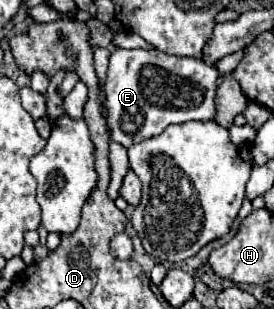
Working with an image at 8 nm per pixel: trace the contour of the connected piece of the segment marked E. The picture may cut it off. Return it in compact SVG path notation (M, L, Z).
M116 49L106 73L106 123L110 139L130 147L160 135L172 123L214 119L218 73L202 59L176 57L156 49Z

